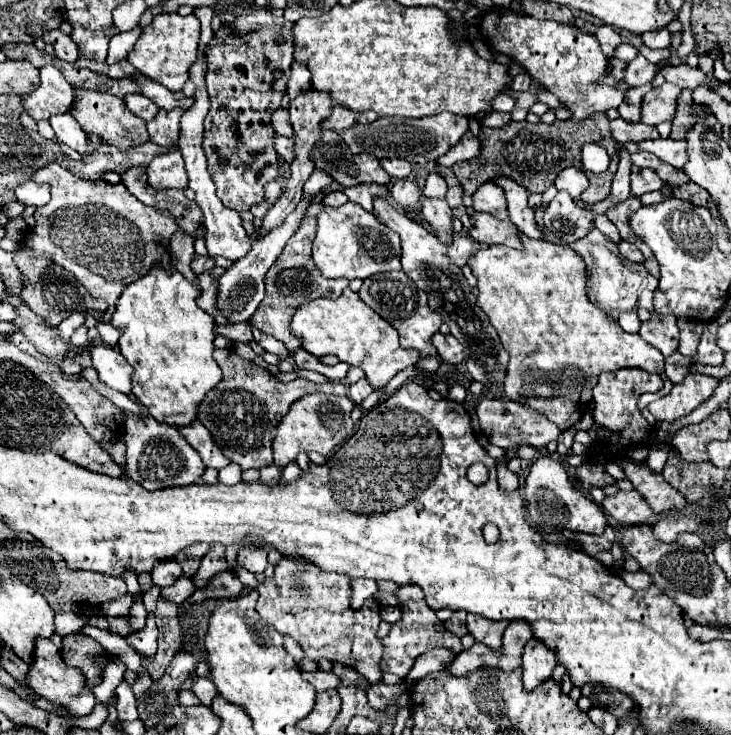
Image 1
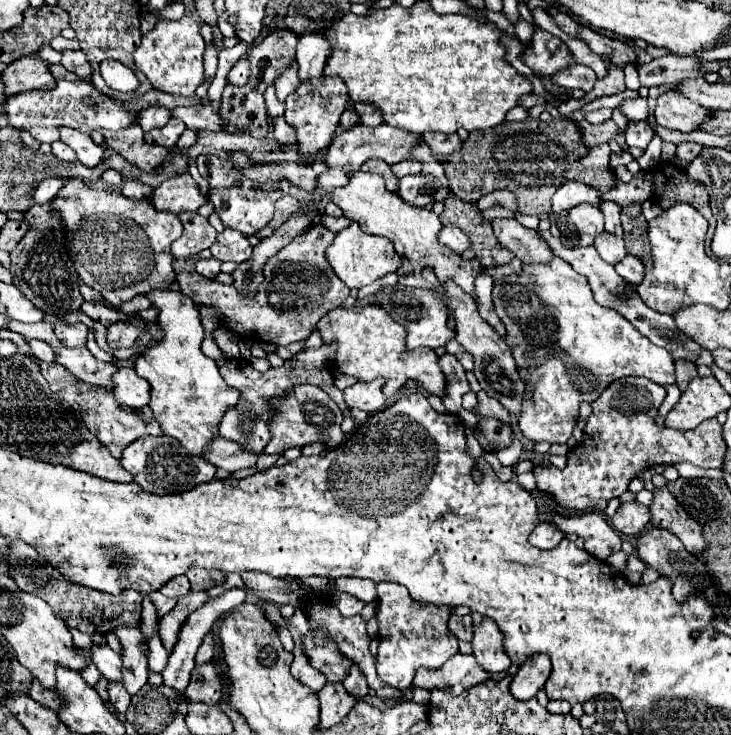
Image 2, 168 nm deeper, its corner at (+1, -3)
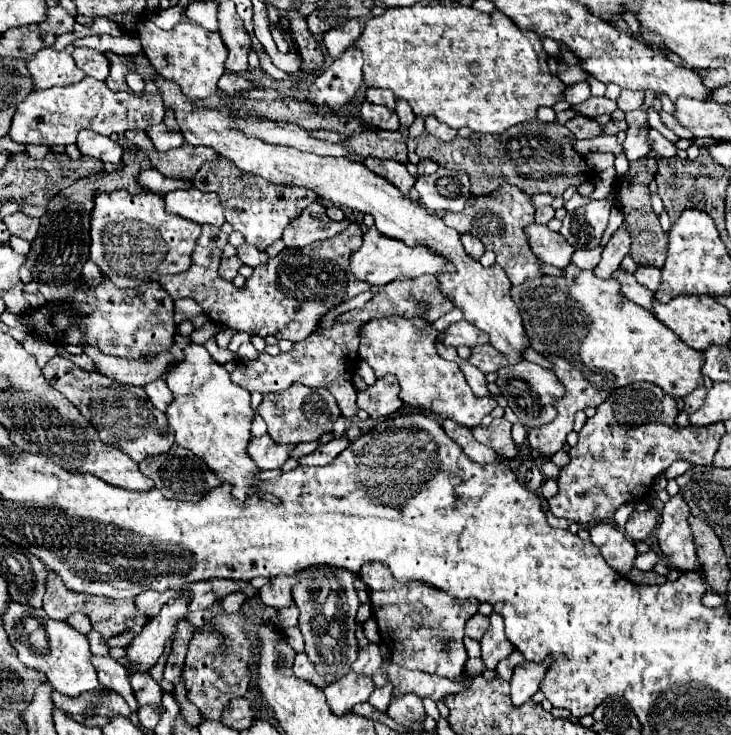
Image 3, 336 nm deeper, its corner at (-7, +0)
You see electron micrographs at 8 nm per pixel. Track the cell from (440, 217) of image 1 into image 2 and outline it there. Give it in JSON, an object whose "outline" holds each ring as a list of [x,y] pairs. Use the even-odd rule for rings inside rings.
{"outline":[[[446,225],[446,227],[442,227],[440,239],[442,239],[442,243],[444,243],[446,247],[450,247],[450,249],[456,251],[456,253],[462,253],[462,251],[466,251],[466,249],[470,247],[468,235],[464,235],[456,225]]]}

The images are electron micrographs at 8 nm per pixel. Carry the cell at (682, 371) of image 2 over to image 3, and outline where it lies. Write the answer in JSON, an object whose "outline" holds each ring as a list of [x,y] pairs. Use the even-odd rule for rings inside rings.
{"outline":[[[700,386],[696,388],[694,392],[690,392],[688,396],[684,396],[684,406],[686,406],[686,412],[696,412],[702,404],[704,404],[704,396],[706,396],[706,388]]]}

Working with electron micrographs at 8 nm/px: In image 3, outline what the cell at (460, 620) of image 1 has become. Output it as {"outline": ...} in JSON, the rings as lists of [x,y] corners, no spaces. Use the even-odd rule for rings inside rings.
{"outline":[[[484,614],[472,616],[466,624],[466,636],[474,638],[474,640],[480,640],[486,630],[488,630],[488,616],[484,616]]]}

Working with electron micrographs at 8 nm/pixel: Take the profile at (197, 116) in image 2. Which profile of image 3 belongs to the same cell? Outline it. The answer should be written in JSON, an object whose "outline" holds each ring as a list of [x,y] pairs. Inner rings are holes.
{"outline":[[[244,118],[236,120],[236,128],[240,128],[242,132],[246,132],[246,136],[256,136],[264,142],[270,144],[284,144],[284,146],[294,146],[302,152],[314,152],[314,154],[324,154],[324,156],[344,156],[350,160],[364,160],[360,156],[356,156],[354,152],[338,146],[338,144],[328,144],[322,140],[316,140],[312,136],[308,136],[306,130],[302,130],[298,124],[290,124],[290,122],[254,122],[250,124]]]}

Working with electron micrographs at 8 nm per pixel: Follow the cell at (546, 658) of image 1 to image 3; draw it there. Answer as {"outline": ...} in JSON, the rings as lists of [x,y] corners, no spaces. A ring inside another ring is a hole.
{"outline":[[[550,656],[544,664],[524,660],[514,668],[514,676],[510,680],[510,698],[514,706],[524,704],[540,690],[540,680],[544,678],[544,672],[548,672],[550,660],[552,660]]]}

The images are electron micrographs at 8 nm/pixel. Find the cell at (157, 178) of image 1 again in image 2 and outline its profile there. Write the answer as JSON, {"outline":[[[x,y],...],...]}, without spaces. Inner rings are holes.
{"outline":[[[184,173],[166,179],[160,187],[156,187],[152,195],[152,203],[158,211],[182,213],[182,211],[198,211],[202,205],[208,203],[208,199],[206,195],[200,193],[190,173]]]}

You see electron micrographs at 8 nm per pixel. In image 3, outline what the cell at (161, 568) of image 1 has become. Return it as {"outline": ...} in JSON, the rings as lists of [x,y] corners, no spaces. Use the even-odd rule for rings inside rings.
{"outline":[[[196,582],[196,584],[184,584],[182,592],[192,592],[192,600],[188,600],[188,610],[196,612],[202,608],[208,608],[216,602],[216,596],[212,592],[210,582]]]}

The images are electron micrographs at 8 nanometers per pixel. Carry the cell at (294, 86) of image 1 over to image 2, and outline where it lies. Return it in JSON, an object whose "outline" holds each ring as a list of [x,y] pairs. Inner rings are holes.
{"outline":[[[322,33],[302,35],[296,49],[296,61],[300,65],[300,79],[308,81],[312,77],[320,77],[330,55],[332,55],[332,47]]]}

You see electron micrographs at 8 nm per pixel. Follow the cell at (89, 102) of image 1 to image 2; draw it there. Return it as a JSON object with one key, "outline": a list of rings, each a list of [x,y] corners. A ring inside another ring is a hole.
{"outline":[[[134,123],[134,127],[128,127],[128,161],[140,167],[142,171],[154,171],[162,167],[164,159],[170,155],[170,149],[166,147],[152,147],[144,143],[142,127]]]}

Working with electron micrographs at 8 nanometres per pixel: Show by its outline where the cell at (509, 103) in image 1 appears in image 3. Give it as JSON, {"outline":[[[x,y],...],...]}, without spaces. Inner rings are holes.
{"outline":[[[576,82],[576,84],[568,84],[564,90],[564,100],[568,104],[580,104],[590,96],[590,88],[586,82]]]}

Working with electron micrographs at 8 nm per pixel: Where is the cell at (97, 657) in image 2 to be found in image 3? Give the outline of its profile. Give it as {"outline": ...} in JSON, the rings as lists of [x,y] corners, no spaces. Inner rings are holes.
{"outline":[[[90,632],[88,638],[90,638],[90,650],[94,656],[108,656],[110,654],[110,646],[104,644],[104,638],[100,638],[98,632]]]}

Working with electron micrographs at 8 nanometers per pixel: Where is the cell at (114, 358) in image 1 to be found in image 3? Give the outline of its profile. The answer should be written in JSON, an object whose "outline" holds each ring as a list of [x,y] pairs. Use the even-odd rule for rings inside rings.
{"outline":[[[162,378],[146,384],[146,386],[144,386],[144,392],[148,394],[148,400],[150,400],[160,412],[166,412],[166,406],[172,402],[172,392],[168,390],[168,386],[166,386],[166,382],[164,382]]]}

